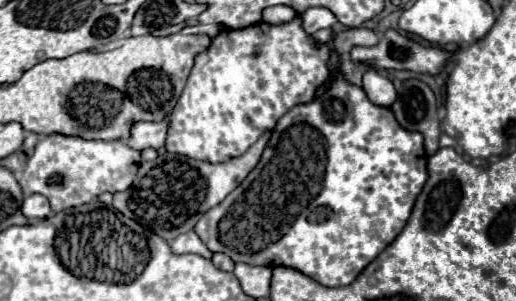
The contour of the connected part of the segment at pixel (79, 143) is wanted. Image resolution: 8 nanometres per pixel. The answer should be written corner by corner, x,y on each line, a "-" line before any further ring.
49,134
37,144
35,154
29,158
29,162
25,166
25,172
23,172
23,178
19,180
19,184
21,184
25,196
43,194
51,202
53,212
61,212
65,208
81,206
85,202
91,202
103,192
111,192
113,194
113,192
127,190
133,184
133,180
135,180
139,162
141,162
141,154
135,152
133,148
129,148
125,144
125,140
105,142
105,140
83,140
83,138
73,138
73,136
63,136
63,134

